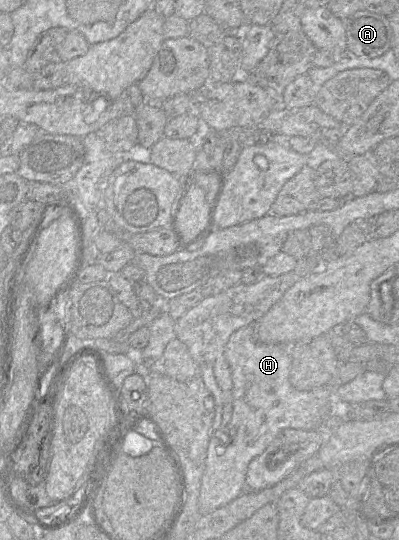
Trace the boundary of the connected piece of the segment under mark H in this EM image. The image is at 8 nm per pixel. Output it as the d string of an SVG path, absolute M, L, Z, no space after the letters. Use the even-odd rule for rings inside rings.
M247 325L234 332L224 350L231 369L232 393L222 392L218 386L211 365L199 365L199 376L215 403L215 416L210 430L210 439L201 479L198 498L200 514L208 514L239 497L246 490L247 468L251 460L260 455L284 429L322 429L326 418L336 410L333 390L330 387L298 391L289 381L291 366L290 346L265 344L256 339L255 325Z

